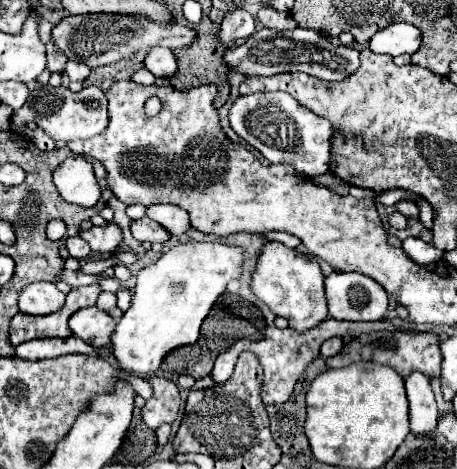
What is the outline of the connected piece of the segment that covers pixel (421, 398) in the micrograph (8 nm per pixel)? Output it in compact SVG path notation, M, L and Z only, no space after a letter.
M410 372L406 382L406 394L410 402L410 430L414 434L428 434L436 428L438 406L430 380L422 372Z

